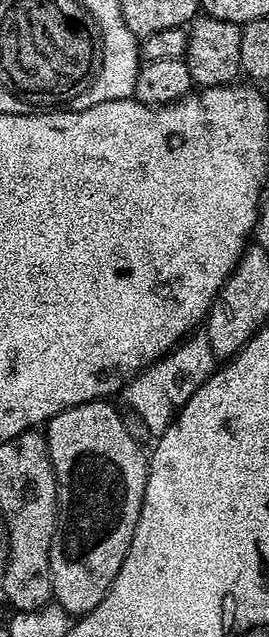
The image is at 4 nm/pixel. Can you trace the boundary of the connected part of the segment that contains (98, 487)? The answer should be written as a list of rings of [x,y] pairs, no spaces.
[[[97,400],[78,404],[58,412],[46,424],[48,451],[58,483],[58,506],[63,513],[64,510],[68,513],[68,527],[65,530],[63,527],[62,537],[50,556],[52,592],[55,605],[61,606],[70,616],[89,614],[108,595],[118,576],[118,568],[122,568],[126,560],[146,492],[149,455],[145,447],[126,432],[121,411],[116,411],[110,403]]]

